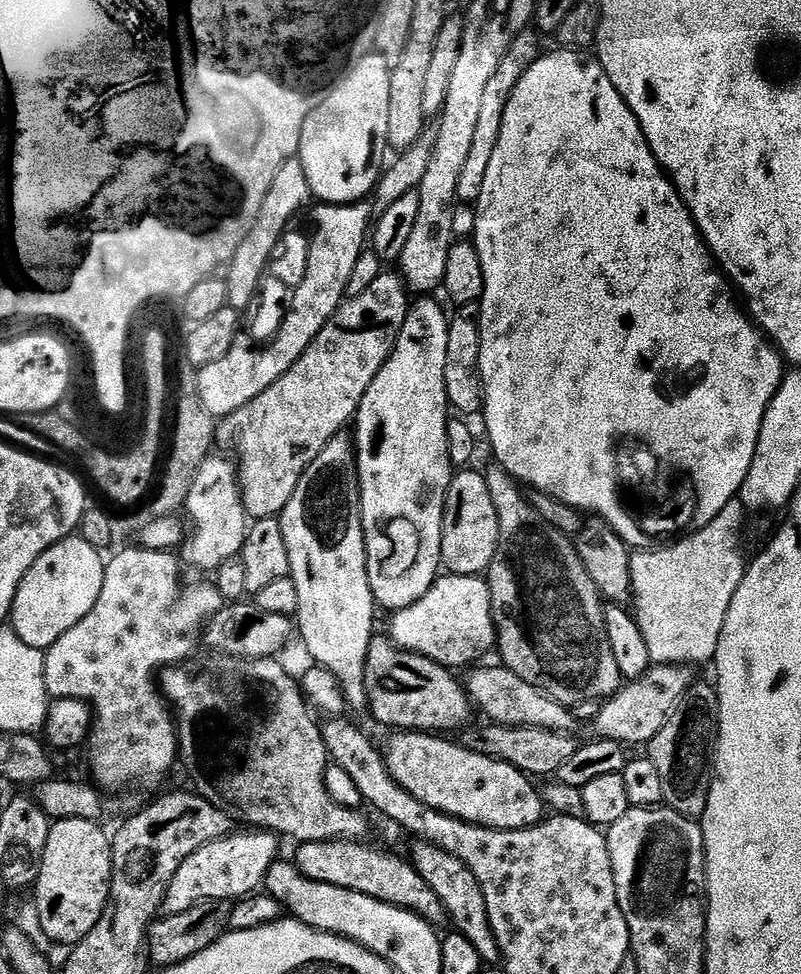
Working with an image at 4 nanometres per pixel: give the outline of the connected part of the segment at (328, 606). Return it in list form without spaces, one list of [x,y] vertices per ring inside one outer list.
[[[348,434],[335,436],[310,462],[290,502],[279,514],[286,554],[290,554],[290,581],[296,591],[294,624],[309,661],[334,674],[349,709],[367,709],[366,654],[374,635],[378,605],[372,597],[366,542],[360,513],[360,483],[356,445]]]

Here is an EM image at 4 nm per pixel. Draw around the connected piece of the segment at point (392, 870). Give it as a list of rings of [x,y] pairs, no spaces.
[[[363,839],[350,840],[319,840],[318,842],[303,842],[294,857],[294,863],[300,873],[309,876],[311,880],[326,882],[330,886],[342,886],[346,890],[354,890],[366,894],[375,900],[393,904],[399,908],[408,908],[417,912],[423,920],[439,925],[440,919],[445,919],[446,913],[438,894],[430,890],[430,886],[418,874],[411,859],[395,856],[384,848],[375,848],[372,844],[364,844]]]

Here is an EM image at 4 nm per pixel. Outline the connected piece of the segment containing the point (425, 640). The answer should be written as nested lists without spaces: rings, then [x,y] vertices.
[[[431,588],[418,602],[395,609],[388,620],[386,635],[397,648],[430,658],[449,670],[467,669],[475,665],[479,656],[496,648],[496,623],[492,617],[492,603],[488,588]]]

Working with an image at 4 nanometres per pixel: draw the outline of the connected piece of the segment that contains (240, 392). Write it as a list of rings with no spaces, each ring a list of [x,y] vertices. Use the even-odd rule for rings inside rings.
[[[322,202],[316,207],[318,207],[316,210],[316,233],[311,233],[308,241],[309,258],[305,277],[294,288],[292,302],[276,335],[263,346],[254,346],[253,341],[248,338],[237,339],[226,354],[199,369],[196,381],[200,397],[206,410],[210,410],[210,414],[214,417],[223,418],[242,410],[242,406],[246,406],[246,402],[258,398],[258,394],[262,394],[262,390],[274,386],[274,382],[278,382],[278,378],[282,378],[282,374],[286,374],[286,370],[290,370],[290,366],[294,366],[294,362],[298,362],[298,358],[302,358],[302,354],[308,349],[310,342],[314,342],[314,338],[318,338],[322,326],[326,326],[326,322],[330,322],[330,318],[349,295],[348,283],[351,282],[352,275],[355,274],[356,267],[360,264],[360,255],[363,254],[364,248],[366,252],[366,245],[370,240],[370,229],[374,224],[374,211],[372,212],[368,202],[355,204],[326,204]]]

